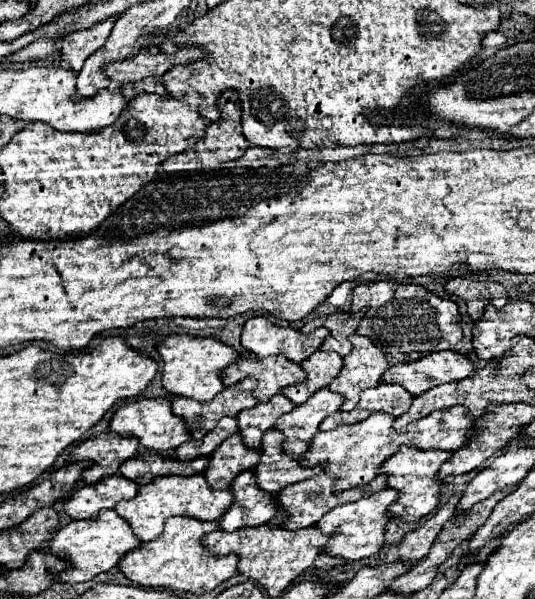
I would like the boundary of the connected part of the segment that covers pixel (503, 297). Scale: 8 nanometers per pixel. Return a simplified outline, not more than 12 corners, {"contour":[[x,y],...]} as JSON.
{"contour":[[454,277],[446,291],[466,301],[474,323],[486,305],[508,303],[506,289],[492,281]]}

